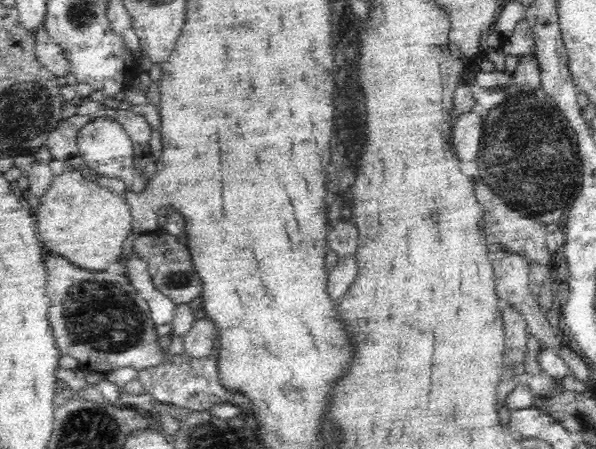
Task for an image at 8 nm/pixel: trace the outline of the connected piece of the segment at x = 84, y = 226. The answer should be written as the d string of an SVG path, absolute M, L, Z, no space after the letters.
M67 167L61 175L53 177L50 187L39 199L40 205L34 215L35 227L38 227L38 235L44 247L48 247L48 251L64 255L72 265L90 271L104 271L110 263L120 259L122 245L133 232L131 207L123 194L114 193L97 183L92 183L77 168Z

